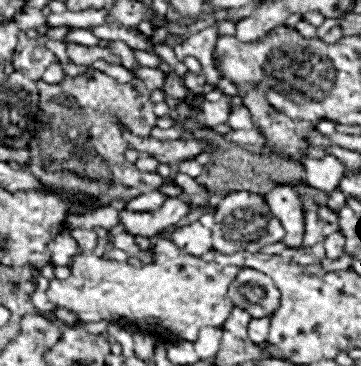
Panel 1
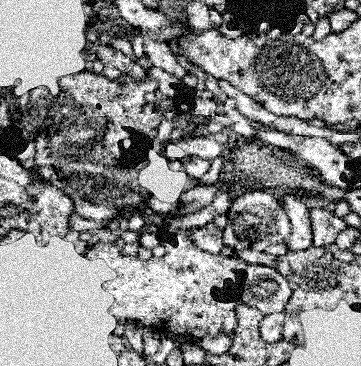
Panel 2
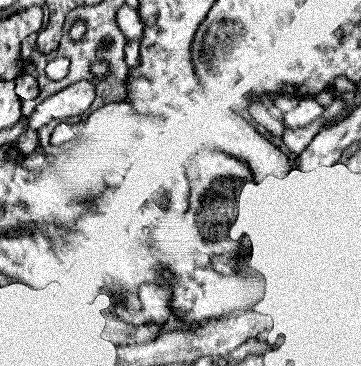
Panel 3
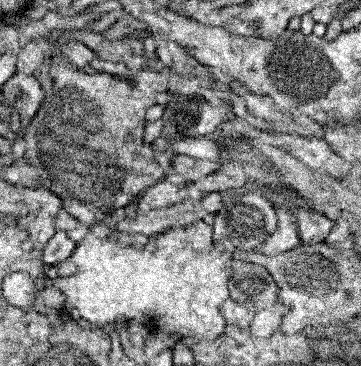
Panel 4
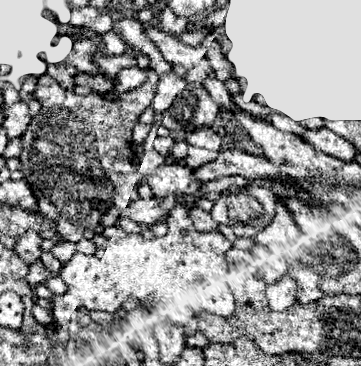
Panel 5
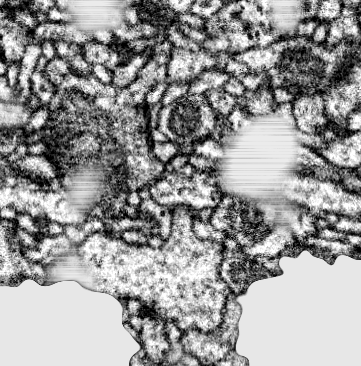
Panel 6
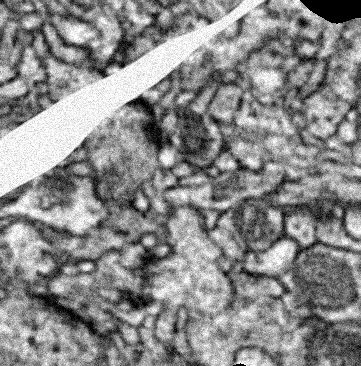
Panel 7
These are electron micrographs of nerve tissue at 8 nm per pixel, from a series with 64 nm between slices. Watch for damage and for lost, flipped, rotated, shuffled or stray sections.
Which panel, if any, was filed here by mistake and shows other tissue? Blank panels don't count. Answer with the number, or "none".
3

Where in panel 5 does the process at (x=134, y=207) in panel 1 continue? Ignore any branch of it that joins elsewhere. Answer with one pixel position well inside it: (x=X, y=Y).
(x=169, y=179)

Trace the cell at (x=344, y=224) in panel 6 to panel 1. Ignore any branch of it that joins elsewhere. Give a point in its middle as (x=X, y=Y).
(x=334, y=246)

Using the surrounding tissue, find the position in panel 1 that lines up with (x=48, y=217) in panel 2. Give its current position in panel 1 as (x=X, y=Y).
(x=37, y=216)

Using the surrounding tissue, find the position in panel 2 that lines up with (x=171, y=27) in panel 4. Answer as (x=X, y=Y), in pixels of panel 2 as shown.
(x=160, y=26)

